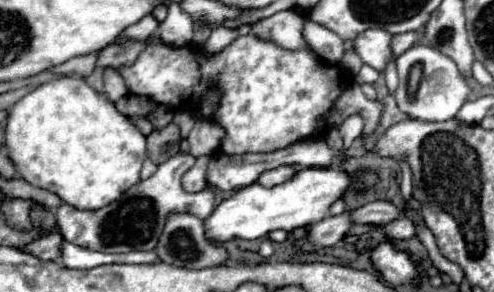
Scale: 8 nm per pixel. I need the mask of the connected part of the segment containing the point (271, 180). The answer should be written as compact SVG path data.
M282 165L282 167L268 169L268 171L260 173L260 177L256 179L256 183L262 185L262 187L274 187L274 185L280 185L282 181L288 181L292 175L294 175L294 169Z

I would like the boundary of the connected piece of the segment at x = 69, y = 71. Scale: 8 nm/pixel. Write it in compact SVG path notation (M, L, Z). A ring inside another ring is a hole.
M88 53L88 55L82 55L82 57L74 57L74 59L70 59L70 61L62 63L62 65L56 65L50 71L58 73L58 75L80 75L80 77L88 77L88 75L94 73L96 61L98 61L98 53Z

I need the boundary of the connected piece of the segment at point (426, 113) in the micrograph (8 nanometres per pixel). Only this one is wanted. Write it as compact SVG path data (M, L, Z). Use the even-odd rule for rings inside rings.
M414 45L410 47L406 53L402 53L396 59L396 67L398 67L398 89L394 91L398 109L402 113L406 113L410 119L420 119L420 121L446 121L456 117L456 113L460 111L460 107L466 103L466 97L470 93L468 81L458 73L454 61L450 61L450 57L446 57L444 53L438 53L438 49L430 47L430 45ZM418 65L422 71L422 79L418 83L418 91L414 97L408 95L408 75L410 69Z

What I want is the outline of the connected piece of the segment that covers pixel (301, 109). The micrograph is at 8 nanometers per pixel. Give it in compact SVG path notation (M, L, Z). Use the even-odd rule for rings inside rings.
M250 35L238 37L216 55L204 55L190 47L170 47L160 39L148 39L146 49L140 53L138 61L130 69L120 69L120 75L124 77L130 93L146 95L156 103L174 107L174 111L180 107L190 113L196 113L200 97L206 93L208 85L218 81L222 87L222 101L214 121L226 129L226 141L220 149L224 153L262 153L262 149L282 149L282 145L290 145L314 135L318 131L318 117L332 107L332 103L348 85L346 71L340 65L324 63L310 51L286 51L270 41L258 41Z

